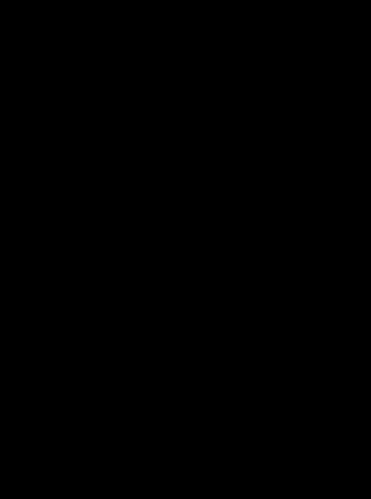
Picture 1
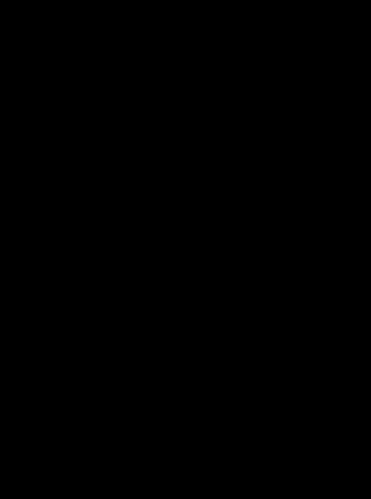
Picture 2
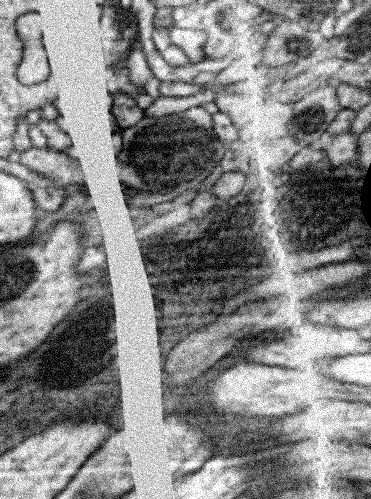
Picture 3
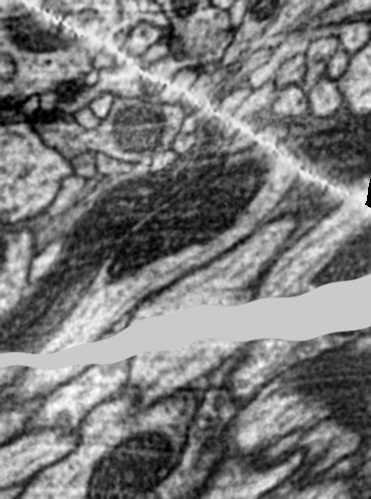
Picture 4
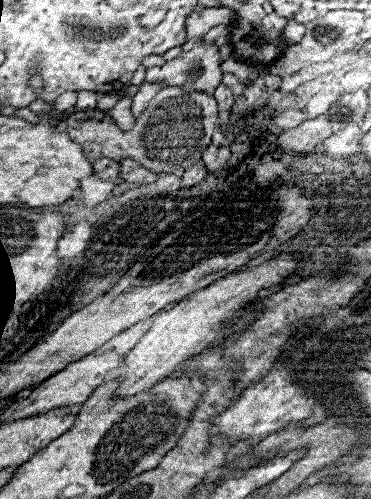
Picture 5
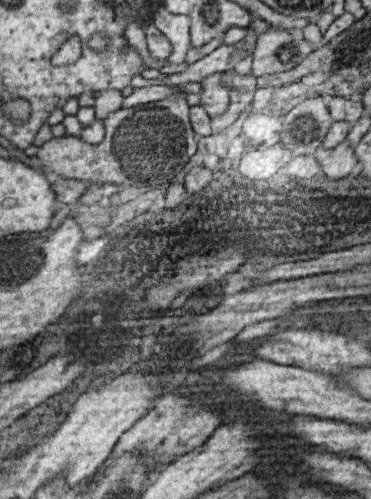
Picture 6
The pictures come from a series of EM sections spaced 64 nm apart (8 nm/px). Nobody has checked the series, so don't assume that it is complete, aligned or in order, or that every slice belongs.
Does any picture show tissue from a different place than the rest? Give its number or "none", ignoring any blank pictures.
none

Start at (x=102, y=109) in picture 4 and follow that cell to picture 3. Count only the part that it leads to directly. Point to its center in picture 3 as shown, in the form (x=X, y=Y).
(x=164, y=106)

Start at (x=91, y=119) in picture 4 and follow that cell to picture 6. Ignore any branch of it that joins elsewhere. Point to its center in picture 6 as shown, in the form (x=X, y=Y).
(x=94, y=133)

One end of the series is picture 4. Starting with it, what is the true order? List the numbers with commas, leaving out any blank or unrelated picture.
4, 5, 6, 3

